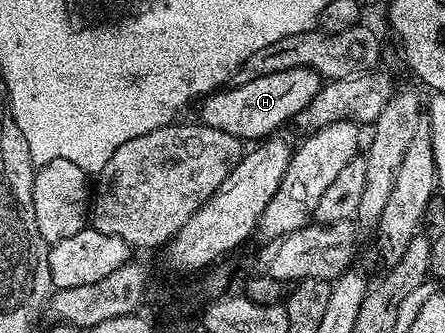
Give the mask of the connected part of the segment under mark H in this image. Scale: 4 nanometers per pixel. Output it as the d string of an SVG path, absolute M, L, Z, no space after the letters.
M290 68L288 72L276 72L272 76L260 76L260 80L248 80L248 84L239 86L231 85L221 92L205 95L201 99L202 118L201 125L211 126L217 130L222 130L225 134L231 134L243 140L265 140L278 130L286 121L297 119L298 113L309 104L316 96L316 92L324 85L324 79L308 68Z

